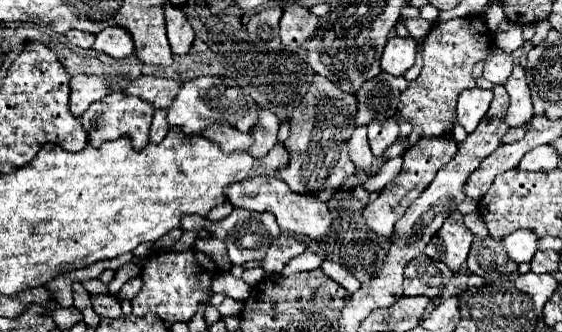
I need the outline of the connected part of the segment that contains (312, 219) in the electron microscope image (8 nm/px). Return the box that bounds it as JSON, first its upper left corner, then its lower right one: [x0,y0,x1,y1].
[224,175,332,241]

